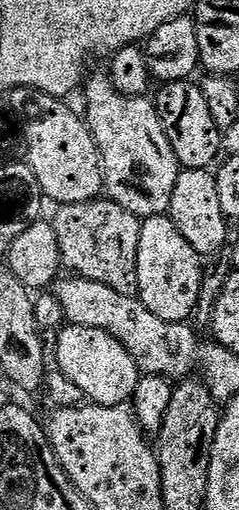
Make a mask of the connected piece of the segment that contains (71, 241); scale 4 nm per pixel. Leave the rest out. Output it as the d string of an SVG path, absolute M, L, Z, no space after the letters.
M101 201L70 202L62 205L58 209L61 211L51 218L57 247L61 253L61 265L74 275L124 291L126 287L121 279L121 269L134 265L141 222L131 212L122 210L118 202Z

